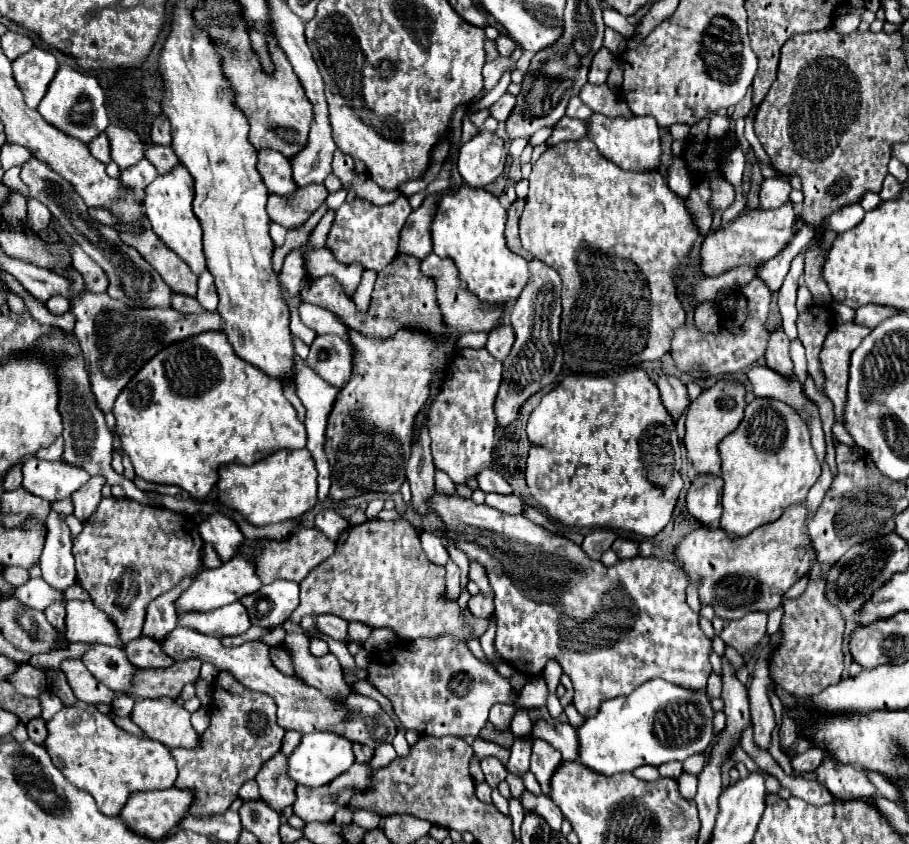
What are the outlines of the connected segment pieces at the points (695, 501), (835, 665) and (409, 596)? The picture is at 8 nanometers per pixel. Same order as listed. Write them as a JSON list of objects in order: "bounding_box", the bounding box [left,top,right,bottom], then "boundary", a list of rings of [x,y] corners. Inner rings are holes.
[{"bounding_box":[686,476,722,526],"boundary":[[[696,476],[688,494],[686,494],[686,508],[688,512],[704,526],[714,524],[720,520],[722,506],[720,506],[720,490],[722,490],[720,476]]]},{"bounding_box":[772,564,844,698],"boundary":[[[816,564],[806,592],[796,600],[784,602],[784,618],[782,618],[782,642],[772,654],[772,678],[776,686],[782,686],[786,692],[796,698],[810,698],[820,694],[820,690],[830,684],[838,684],[842,676],[842,634],[844,620],[840,612],[830,606],[824,598],[824,580],[826,574]]]},{"bounding_box":[290,520,488,640],"boundary":[[[368,520],[368,522],[364,522],[364,524],[346,528],[346,530],[340,534],[340,538],[336,540],[336,552],[334,552],[330,558],[326,558],[324,562],[320,562],[320,566],[316,566],[316,570],[312,570],[312,574],[308,574],[308,578],[304,578],[304,582],[300,582],[300,604],[298,604],[298,608],[292,612],[290,620],[296,622],[296,624],[300,624],[302,616],[336,614],[336,616],[346,618],[348,622],[364,622],[364,624],[368,624],[368,626],[372,626],[372,628],[388,626],[388,628],[392,628],[402,640],[416,640],[418,636],[420,636],[420,638],[428,638],[428,636],[430,636],[430,638],[436,638],[436,636],[446,634],[446,632],[452,634],[452,636],[456,636],[456,638],[460,638],[460,640],[466,640],[470,634],[476,634],[476,636],[484,634],[486,628],[488,628],[488,620],[484,620],[484,618],[474,618],[470,612],[462,612],[462,610],[458,608],[458,602],[446,602],[446,600],[442,598],[442,594],[444,594],[444,586],[446,586],[446,582],[444,582],[444,574],[446,574],[446,568],[436,566],[434,562],[428,562],[426,554],[424,554],[422,548],[420,548],[418,532],[414,532],[414,528],[412,528],[410,522],[406,522],[406,520],[400,520],[400,522]]]}]

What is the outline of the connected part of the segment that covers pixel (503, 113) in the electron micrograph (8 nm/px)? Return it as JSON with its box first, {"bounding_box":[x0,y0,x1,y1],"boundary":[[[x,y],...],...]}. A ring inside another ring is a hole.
{"bounding_box":[490,92,516,122],"boundary":[[[506,92],[494,106],[490,106],[490,114],[492,114],[498,122],[504,122],[504,120],[510,116],[510,110],[514,108],[514,102],[516,102],[516,98],[514,98],[510,92]]]}

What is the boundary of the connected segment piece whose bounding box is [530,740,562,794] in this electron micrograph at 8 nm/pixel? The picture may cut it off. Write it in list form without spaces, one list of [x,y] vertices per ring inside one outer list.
[[[534,740],[532,746],[532,762],[530,762],[530,770],[536,774],[542,792],[548,794],[548,786],[550,786],[550,776],[556,770],[556,766],[562,762],[562,754],[560,750],[556,750],[554,746],[550,746],[544,740]]]

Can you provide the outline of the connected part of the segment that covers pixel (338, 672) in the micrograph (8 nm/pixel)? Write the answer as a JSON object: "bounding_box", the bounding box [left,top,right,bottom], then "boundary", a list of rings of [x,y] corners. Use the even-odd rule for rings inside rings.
{"bounding_box":[284,630,350,698],"boundary":[[[304,630],[286,634],[284,648],[290,654],[290,660],[296,668],[296,674],[310,686],[322,690],[330,698],[344,698],[348,696],[350,688],[344,682],[342,666],[334,654],[326,656],[312,656],[310,650],[310,636],[306,636]]]}

